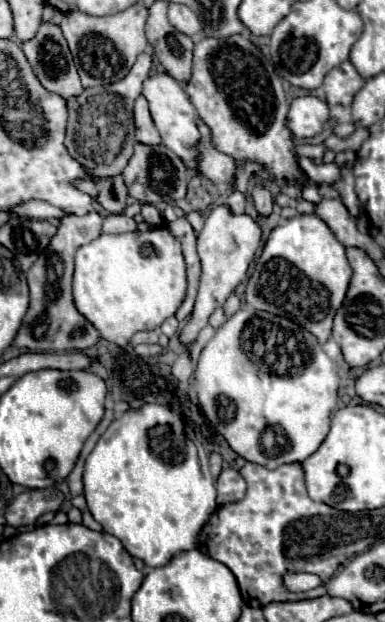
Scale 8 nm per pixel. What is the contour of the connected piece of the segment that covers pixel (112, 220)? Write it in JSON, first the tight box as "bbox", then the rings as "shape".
{"bbox":[104,213,136,233],"shape":[[[124,213],[120,215],[108,215],[104,219],[104,227],[106,233],[126,233],[126,231],[136,231],[136,221]]]}

